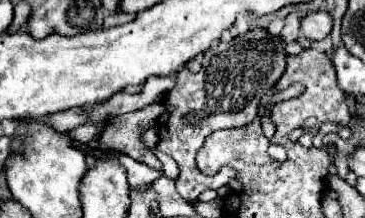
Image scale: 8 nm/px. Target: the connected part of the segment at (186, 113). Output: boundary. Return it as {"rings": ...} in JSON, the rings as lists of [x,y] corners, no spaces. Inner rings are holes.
{"rings":[[[250,30],[244,36],[236,36],[230,42],[220,42],[216,48],[208,50],[198,74],[192,74],[188,68],[182,68],[176,74],[176,86],[166,96],[168,112],[157,119],[160,140],[155,149],[176,160],[180,168],[176,190],[184,200],[194,202],[198,192],[202,192],[198,188],[204,174],[196,168],[196,152],[200,150],[200,144],[204,144],[204,138],[216,130],[240,128],[252,122],[256,118],[260,98],[284,74],[284,64],[284,42],[264,30]]]}

